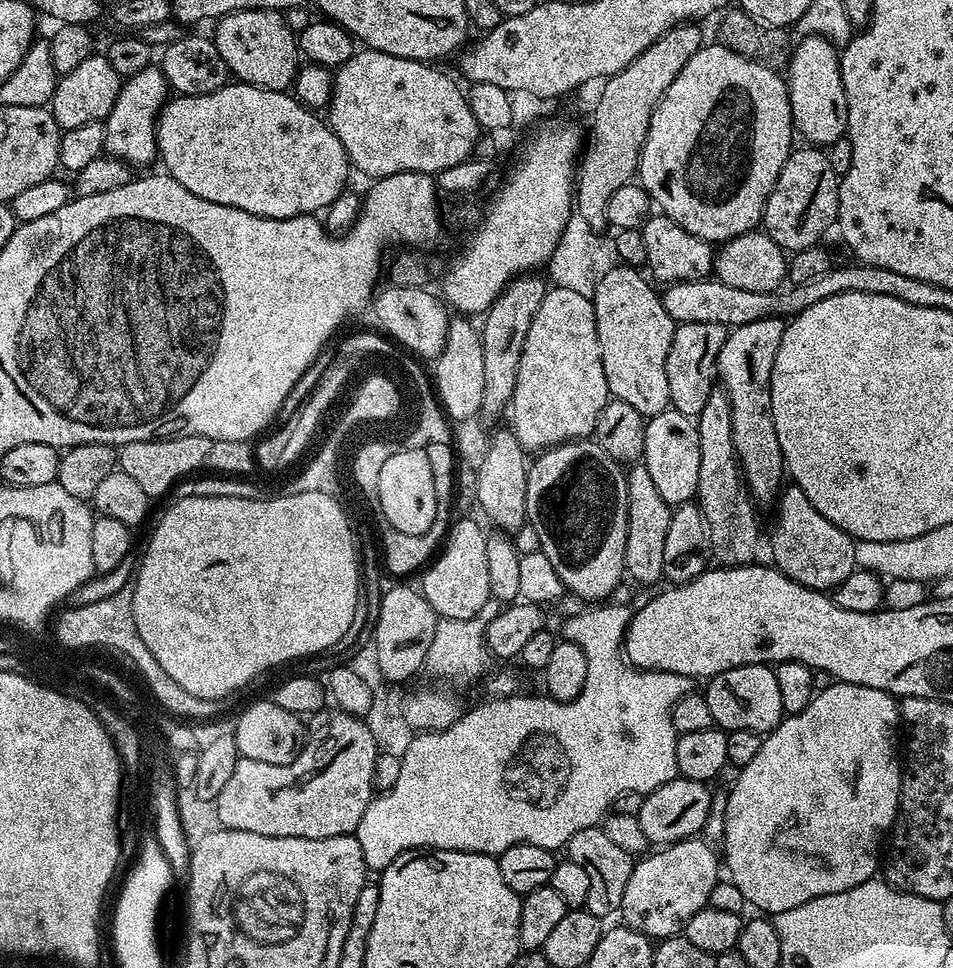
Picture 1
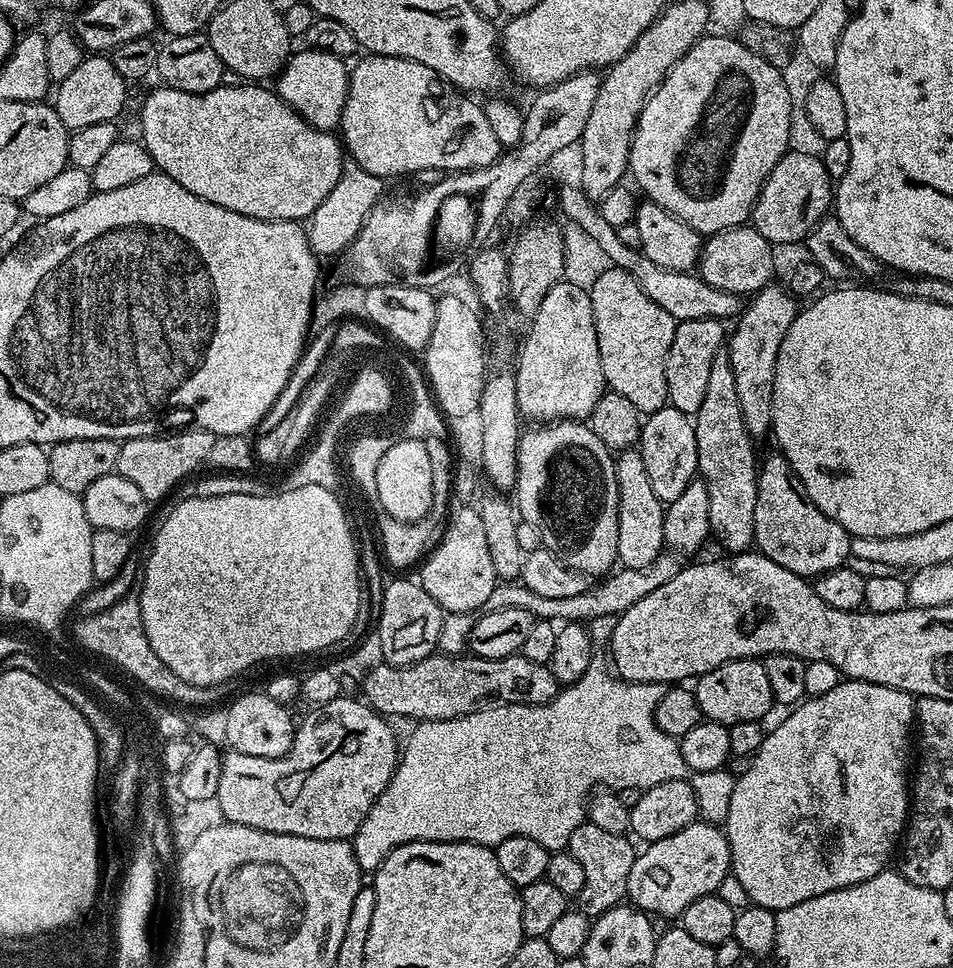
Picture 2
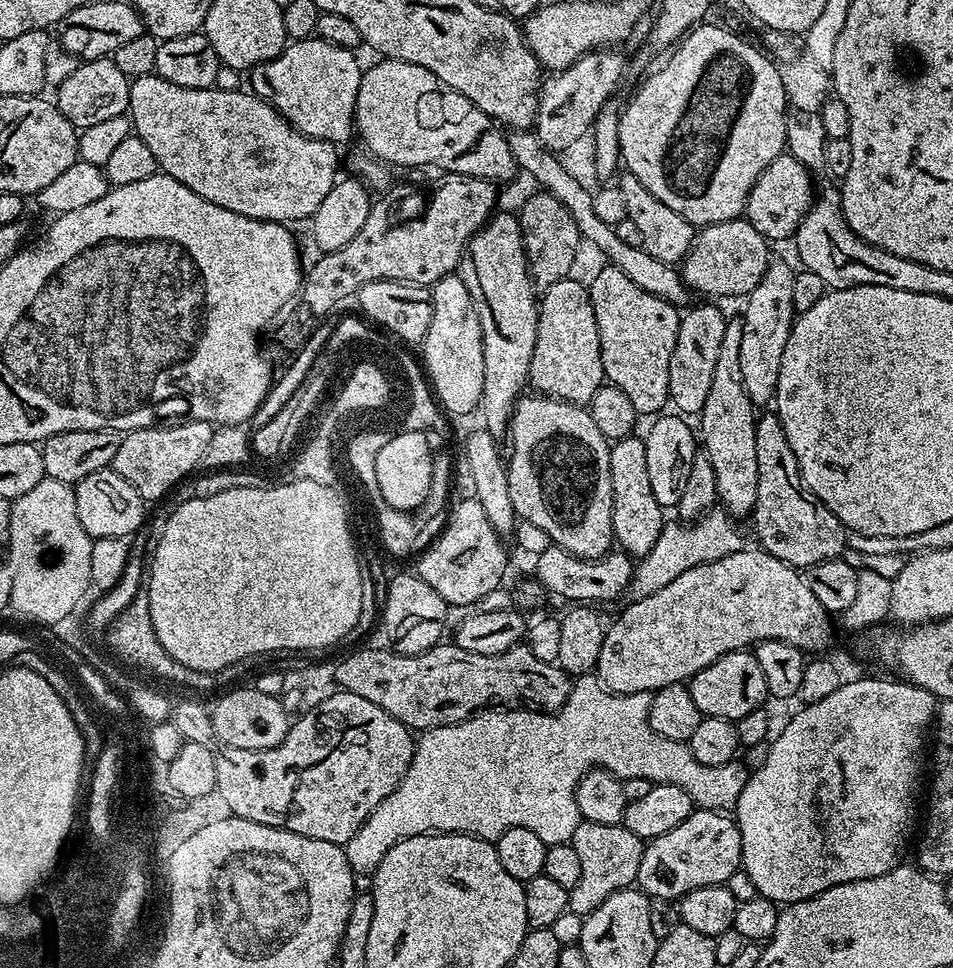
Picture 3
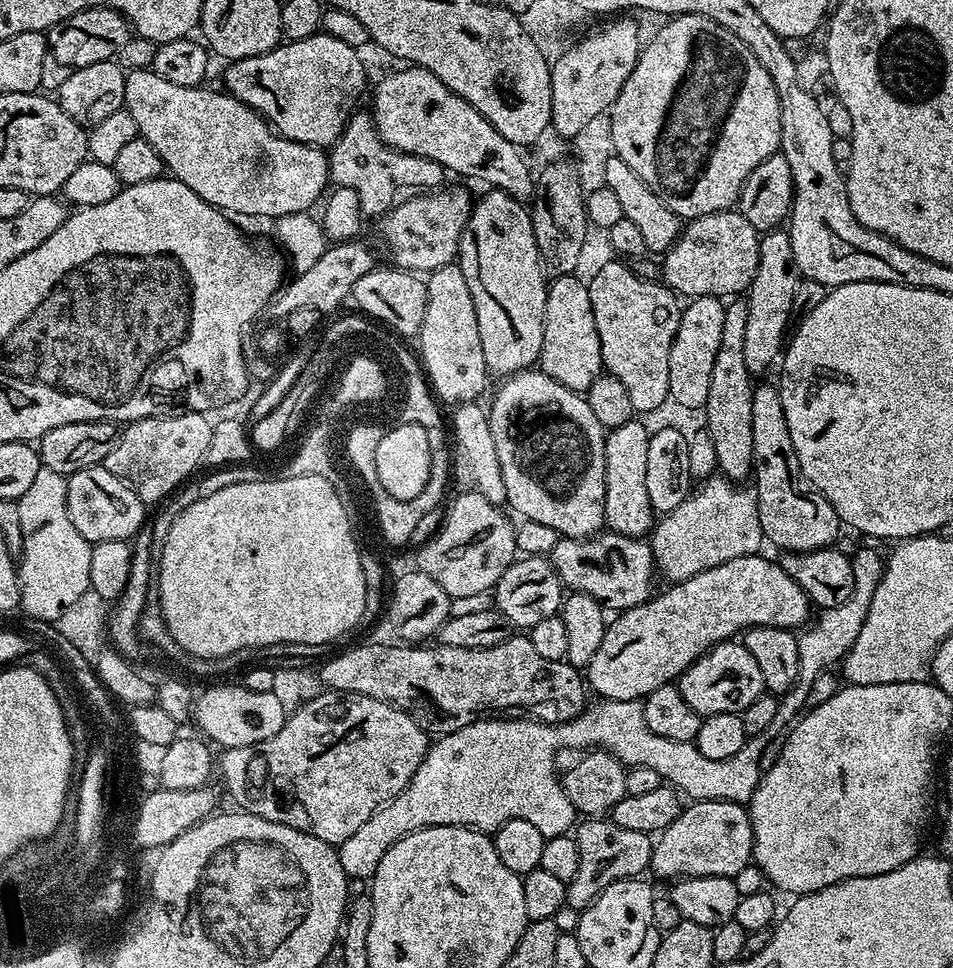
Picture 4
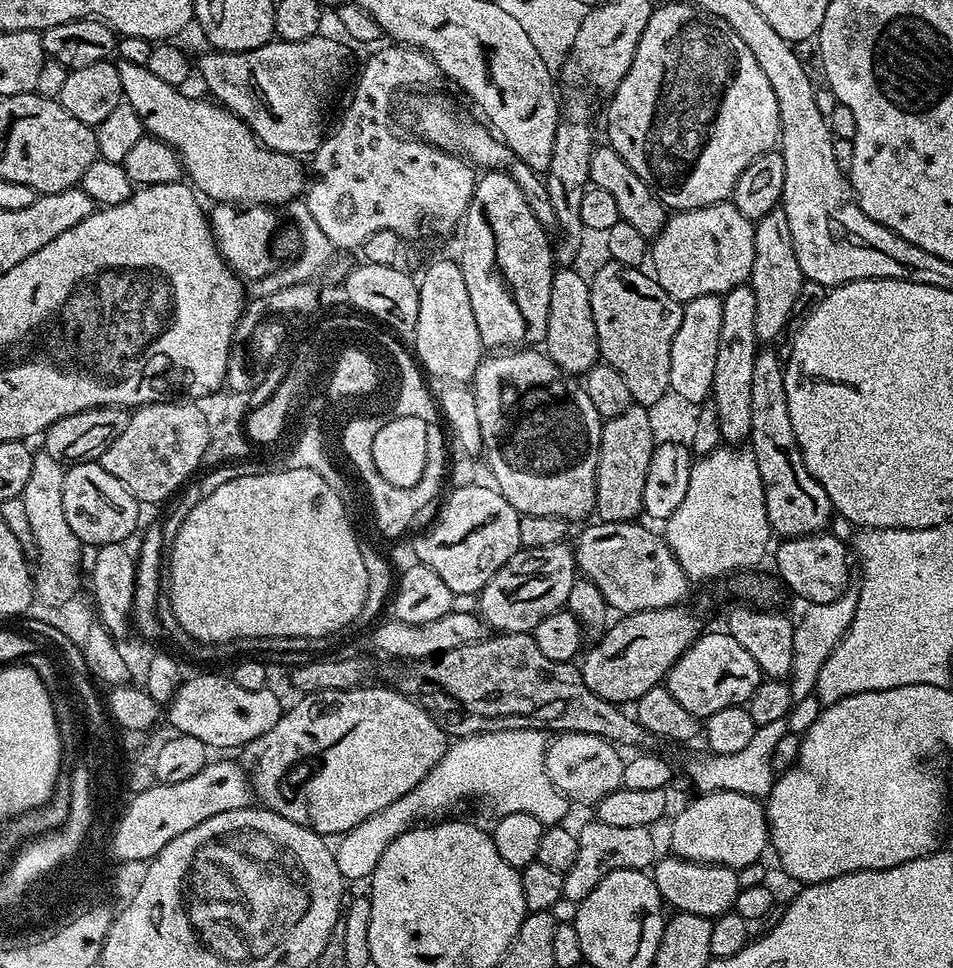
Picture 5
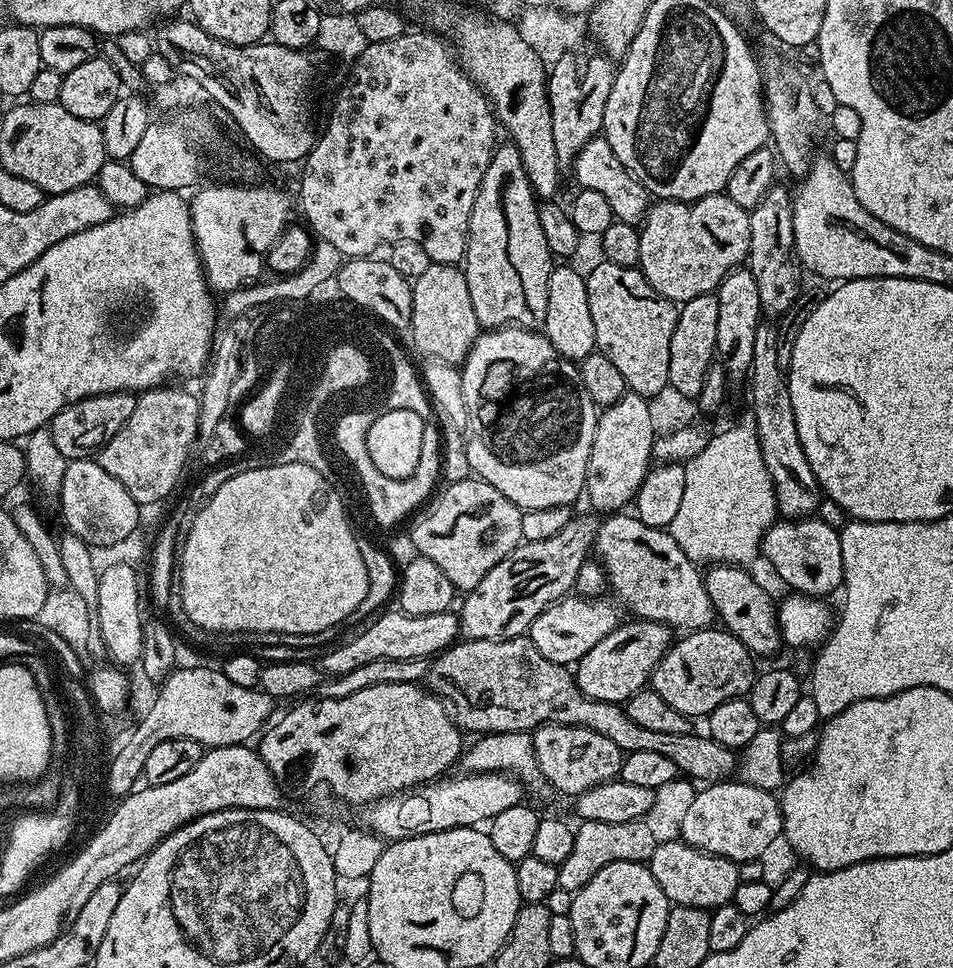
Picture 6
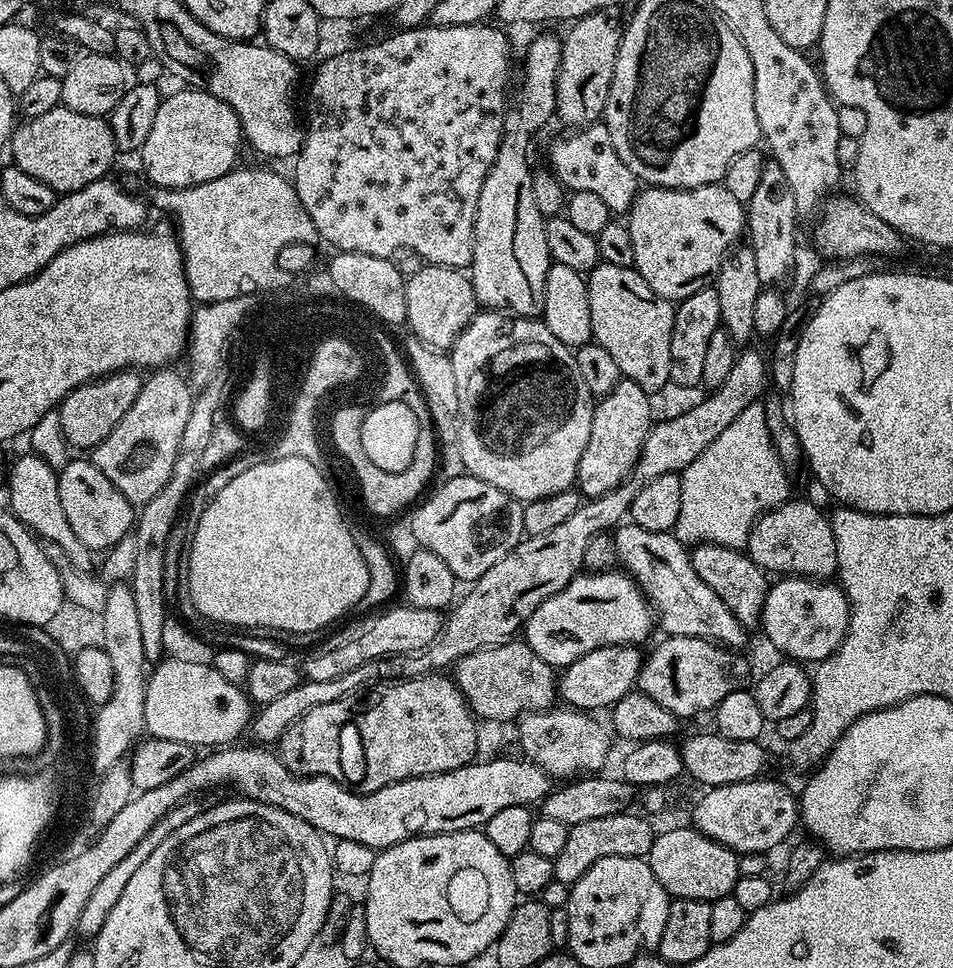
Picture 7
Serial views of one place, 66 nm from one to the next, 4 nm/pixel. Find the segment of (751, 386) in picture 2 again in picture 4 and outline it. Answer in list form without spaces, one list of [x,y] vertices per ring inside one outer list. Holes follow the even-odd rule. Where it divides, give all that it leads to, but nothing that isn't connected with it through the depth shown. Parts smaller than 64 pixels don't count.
[[[787,231],[766,232],[760,238],[760,257],[754,282],[746,293],[748,313],[746,314],[746,343],[743,353],[746,370],[753,377],[760,378],[764,371],[781,359],[786,344],[786,333],[790,325],[790,306],[794,306],[794,286],[802,279],[796,270],[794,250],[790,246]],[[784,331],[785,336],[784,336]],[[776,360],[776,361],[775,361]]]

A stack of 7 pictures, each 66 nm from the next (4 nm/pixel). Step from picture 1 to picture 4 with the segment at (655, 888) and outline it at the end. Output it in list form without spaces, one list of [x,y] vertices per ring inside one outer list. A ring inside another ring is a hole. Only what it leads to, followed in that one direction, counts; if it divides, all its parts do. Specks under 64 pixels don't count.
[[[698,800],[681,807],[678,818],[655,837],[650,872],[665,882],[686,876],[733,877],[751,860],[752,823],[747,807],[725,800]]]

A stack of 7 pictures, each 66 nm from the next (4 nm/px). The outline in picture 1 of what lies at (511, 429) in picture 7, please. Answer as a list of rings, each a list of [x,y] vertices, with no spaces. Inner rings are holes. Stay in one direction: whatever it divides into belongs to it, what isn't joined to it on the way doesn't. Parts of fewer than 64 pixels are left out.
[[[585,438],[582,440],[568,440],[564,444],[555,444],[552,448],[545,448],[529,463],[528,477],[526,478],[526,520],[527,523],[538,530],[538,542],[540,551],[544,552],[546,558],[550,560],[550,565],[554,570],[558,570],[558,578],[562,578],[565,589],[569,593],[573,592],[580,600],[584,602],[604,602],[609,599],[608,596],[620,584],[620,579],[625,579],[624,563],[626,562],[626,522],[628,521],[628,499],[626,498],[626,482],[628,481],[625,469],[602,446],[598,446],[595,439]]]

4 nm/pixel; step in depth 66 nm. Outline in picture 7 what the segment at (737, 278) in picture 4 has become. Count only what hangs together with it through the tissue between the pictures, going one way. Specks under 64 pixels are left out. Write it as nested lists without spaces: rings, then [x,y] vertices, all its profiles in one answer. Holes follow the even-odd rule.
[[[723,183],[697,188],[648,186],[637,191],[636,201],[632,204],[632,211],[627,213],[626,223],[634,242],[634,267],[637,274],[646,278],[654,294],[679,302],[690,298],[690,294],[709,287],[728,253],[741,243],[746,232],[746,208],[738,202],[738,198],[734,198],[734,194],[730,194],[730,190],[724,188]]]

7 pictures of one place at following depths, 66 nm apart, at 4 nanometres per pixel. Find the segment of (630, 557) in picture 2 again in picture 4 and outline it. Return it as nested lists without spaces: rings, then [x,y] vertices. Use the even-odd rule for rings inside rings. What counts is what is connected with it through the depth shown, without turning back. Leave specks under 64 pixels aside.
[[[643,419],[627,420],[622,426],[611,429],[604,438],[606,454],[606,502],[604,503],[604,522],[609,532],[617,532],[623,536],[644,538],[654,527],[654,513],[650,506],[650,494],[646,490],[646,453],[650,451],[650,428],[643,424]]]

